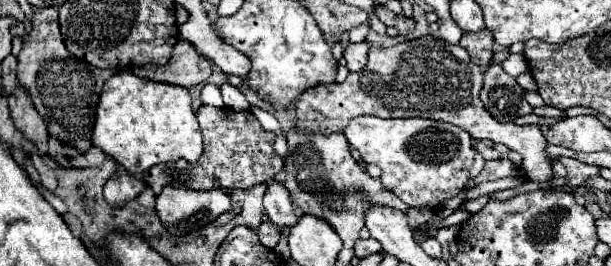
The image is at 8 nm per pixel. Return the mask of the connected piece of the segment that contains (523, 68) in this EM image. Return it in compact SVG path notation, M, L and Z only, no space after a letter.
M514 53L508 55L508 59L502 63L502 67L504 67L504 71L506 71L508 75L512 75L512 77L518 77L518 75L522 75L522 73L528 71L526 57L524 57L524 55L514 55Z

